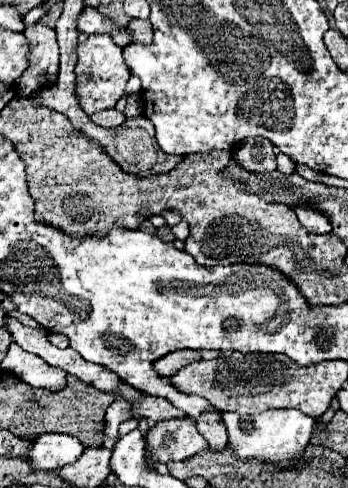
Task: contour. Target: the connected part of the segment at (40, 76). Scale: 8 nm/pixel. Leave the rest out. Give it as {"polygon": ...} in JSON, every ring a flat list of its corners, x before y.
{"polygon":[[34,24,24,30,24,36,28,38,30,56,28,56,28,68,16,80,20,96,28,96,38,88,44,88,52,80,56,80,58,74,56,32,48,26]]}

